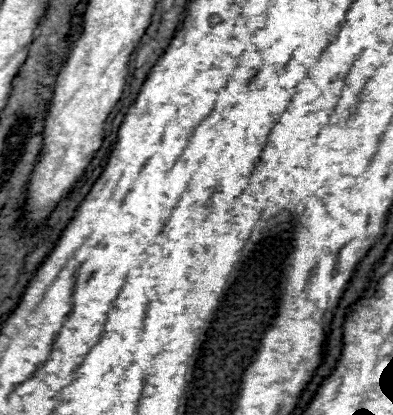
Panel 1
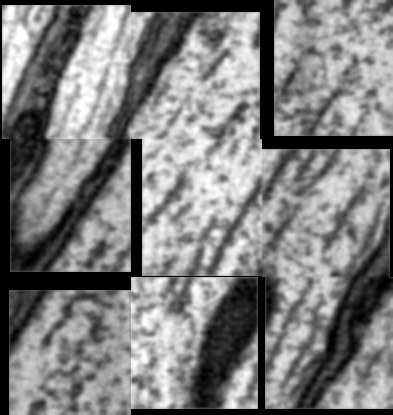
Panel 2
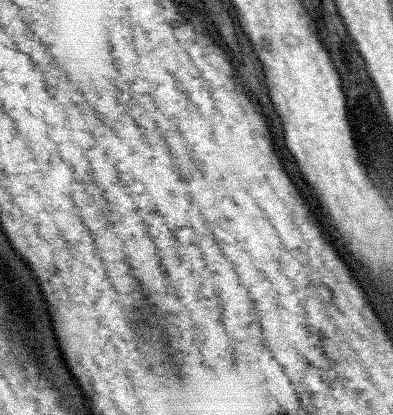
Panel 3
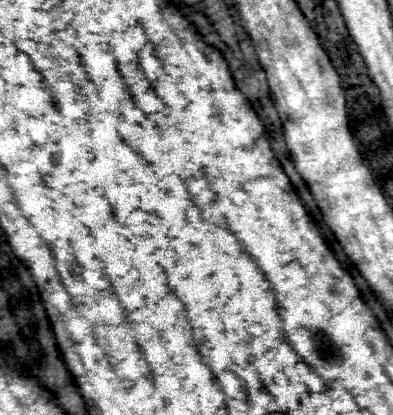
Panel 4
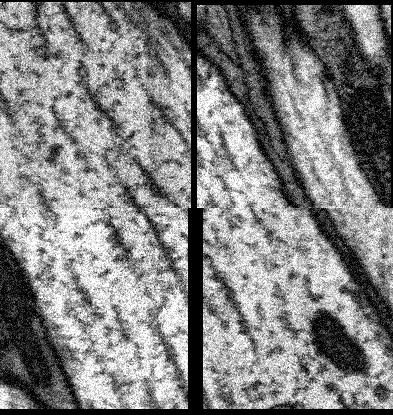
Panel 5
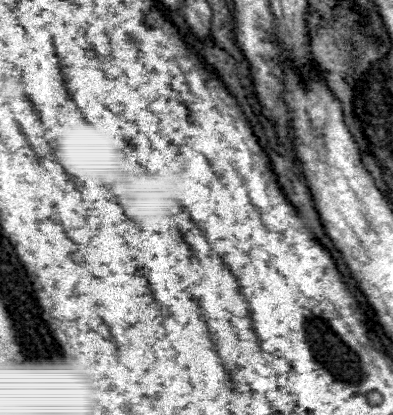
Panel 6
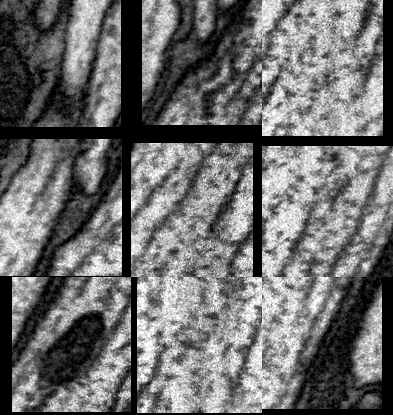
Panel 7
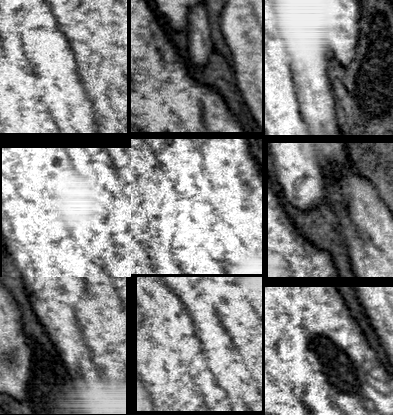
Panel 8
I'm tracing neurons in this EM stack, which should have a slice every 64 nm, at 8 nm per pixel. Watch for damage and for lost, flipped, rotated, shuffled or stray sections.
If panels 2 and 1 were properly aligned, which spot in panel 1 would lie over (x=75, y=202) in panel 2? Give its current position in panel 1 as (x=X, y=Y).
(x=66, y=207)

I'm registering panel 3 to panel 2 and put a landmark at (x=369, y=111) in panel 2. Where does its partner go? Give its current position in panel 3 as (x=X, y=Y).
(x=35, y=114)

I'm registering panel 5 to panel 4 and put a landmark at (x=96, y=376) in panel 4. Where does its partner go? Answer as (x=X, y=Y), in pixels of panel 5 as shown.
(x=87, y=370)

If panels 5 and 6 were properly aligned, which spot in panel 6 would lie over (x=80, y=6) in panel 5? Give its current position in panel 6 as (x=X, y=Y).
(x=86, y=5)

